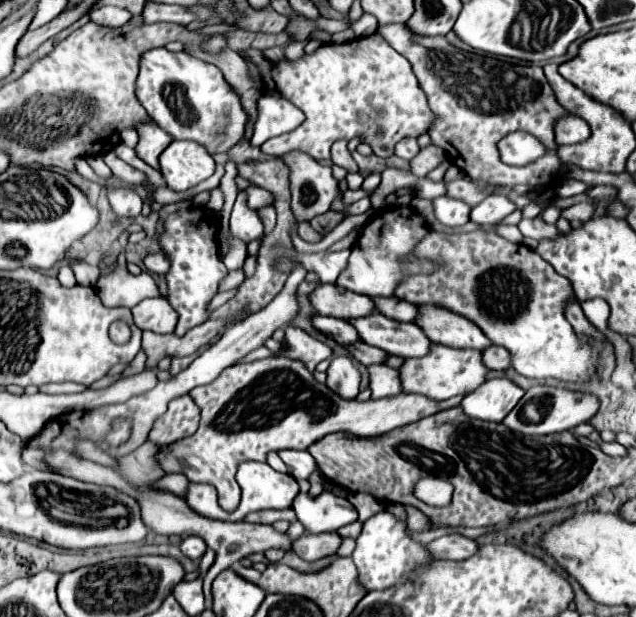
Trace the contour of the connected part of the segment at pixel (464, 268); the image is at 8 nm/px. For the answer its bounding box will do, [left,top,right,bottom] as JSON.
[395,231,595,381]

